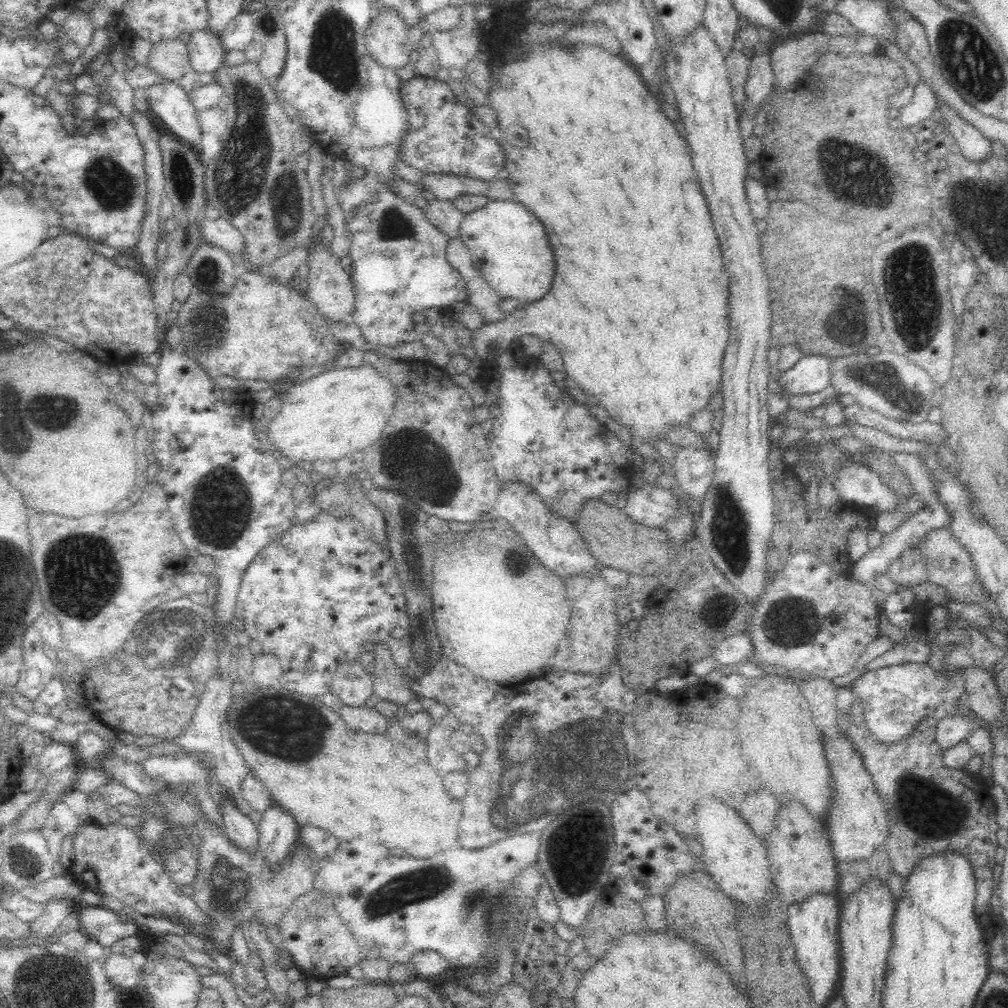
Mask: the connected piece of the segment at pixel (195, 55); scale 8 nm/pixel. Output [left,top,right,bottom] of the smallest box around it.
[187,28,227,74]

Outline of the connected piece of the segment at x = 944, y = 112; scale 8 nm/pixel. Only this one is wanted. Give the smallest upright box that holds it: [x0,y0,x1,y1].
[936,98,991,161]

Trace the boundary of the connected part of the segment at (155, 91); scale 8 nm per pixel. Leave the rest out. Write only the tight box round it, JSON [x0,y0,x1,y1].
[146,79,201,153]

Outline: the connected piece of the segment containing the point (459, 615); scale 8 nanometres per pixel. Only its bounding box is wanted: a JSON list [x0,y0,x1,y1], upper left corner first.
[432,516,571,683]

